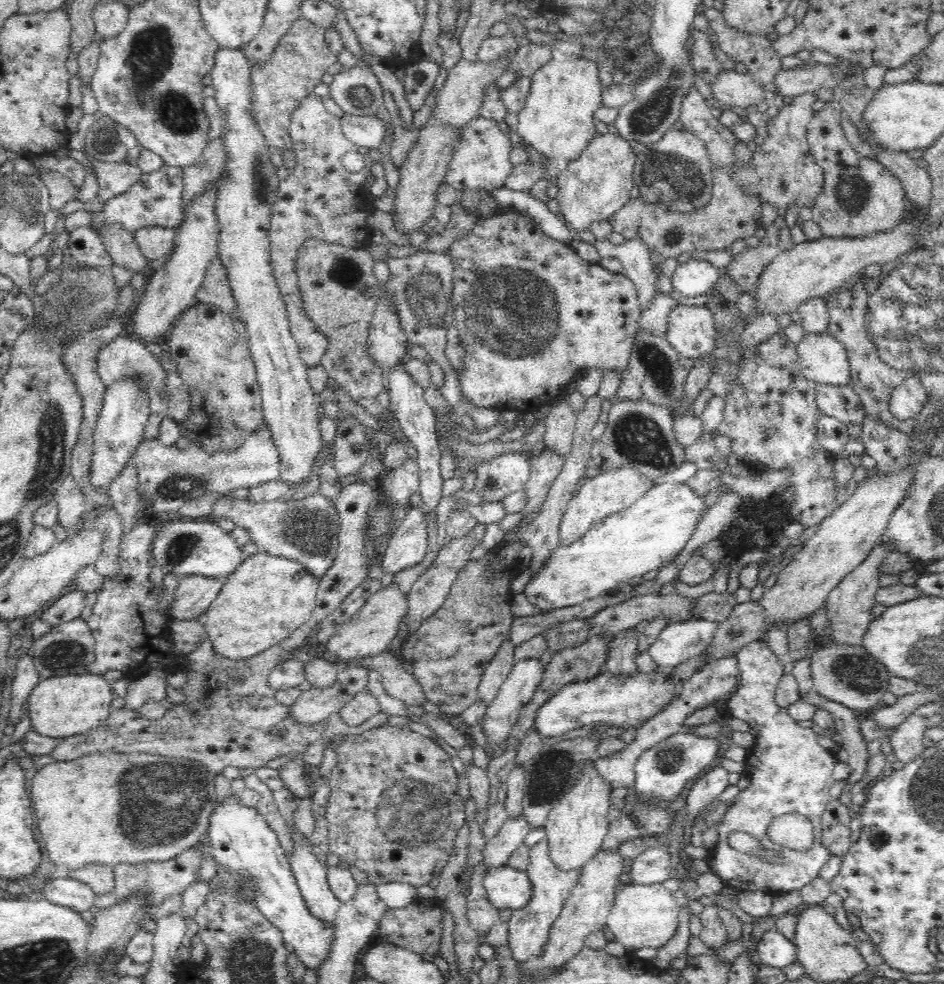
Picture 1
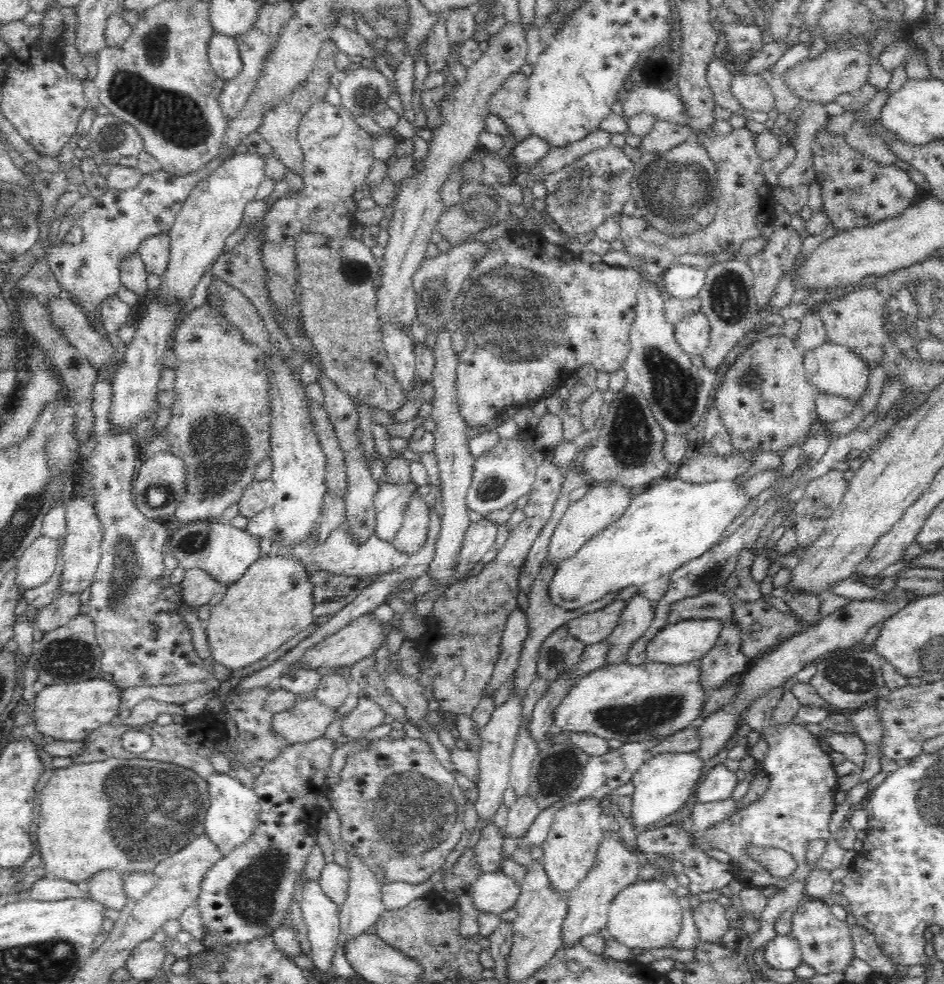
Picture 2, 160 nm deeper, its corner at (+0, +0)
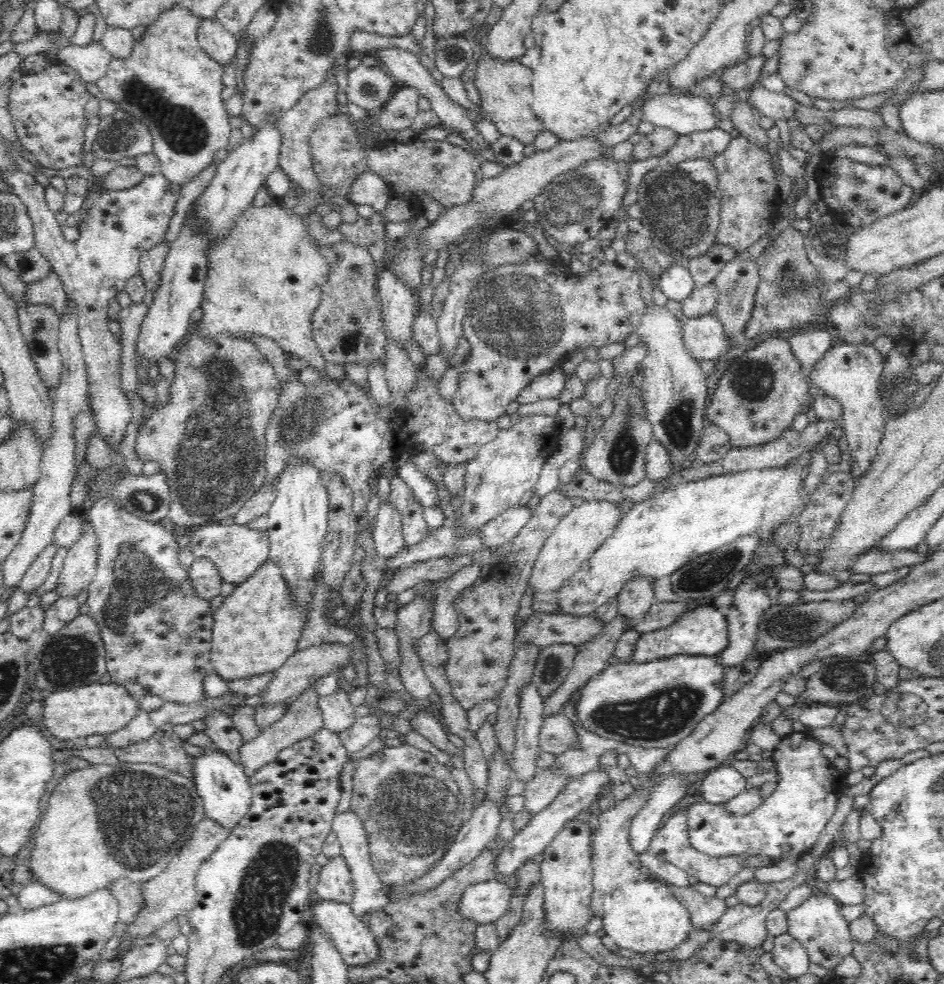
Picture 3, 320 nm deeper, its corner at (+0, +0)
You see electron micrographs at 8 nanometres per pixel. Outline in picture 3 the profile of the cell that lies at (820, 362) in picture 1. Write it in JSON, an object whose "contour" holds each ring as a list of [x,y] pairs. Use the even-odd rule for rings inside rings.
{"contour":[[[844,342],[833,345],[814,365],[808,375],[811,384],[818,386],[842,405],[844,424],[841,433],[848,440],[852,478],[858,482],[868,472],[885,431],[886,416],[878,392],[884,371],[882,355],[873,343]]]}

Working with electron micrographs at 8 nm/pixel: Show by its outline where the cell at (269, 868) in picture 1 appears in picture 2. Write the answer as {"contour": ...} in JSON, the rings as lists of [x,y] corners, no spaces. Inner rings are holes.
{"contour":[[[212,771],[207,778],[209,792],[209,809],[207,810],[204,826],[205,833],[223,856],[228,856],[236,848],[248,842],[254,836],[257,818],[260,814],[260,803],[255,790],[246,787],[239,779]]]}

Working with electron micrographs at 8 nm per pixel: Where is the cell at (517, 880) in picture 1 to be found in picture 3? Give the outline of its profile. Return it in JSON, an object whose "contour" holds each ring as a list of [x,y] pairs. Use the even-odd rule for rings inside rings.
{"contour":[[[492,879],[465,888],[457,913],[477,925],[495,923],[508,910],[511,889],[502,880]]]}

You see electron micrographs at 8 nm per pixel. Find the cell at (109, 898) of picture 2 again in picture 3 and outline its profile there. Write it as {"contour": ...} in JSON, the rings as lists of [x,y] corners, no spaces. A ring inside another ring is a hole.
{"contour":[[[119,878],[108,886],[112,895],[118,901],[120,912],[118,918],[124,924],[132,924],[140,910],[144,908],[144,897],[142,897],[142,885],[132,882],[127,878]]]}

